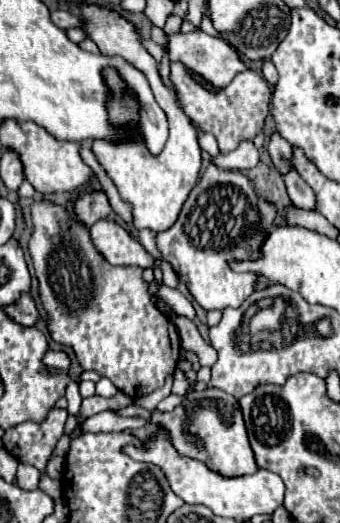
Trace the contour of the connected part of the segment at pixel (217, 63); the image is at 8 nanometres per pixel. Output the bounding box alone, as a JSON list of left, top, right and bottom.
[170,29,248,87]

